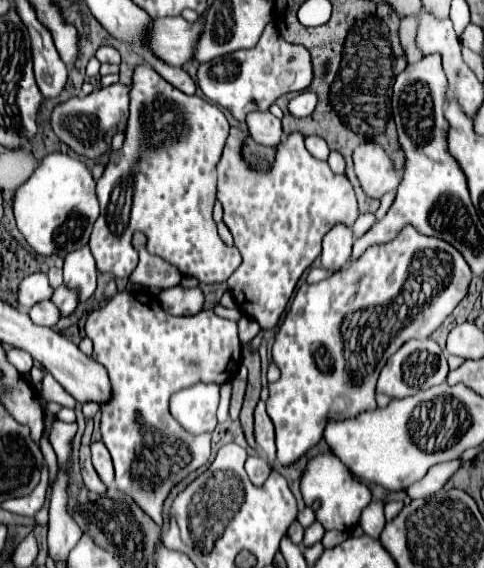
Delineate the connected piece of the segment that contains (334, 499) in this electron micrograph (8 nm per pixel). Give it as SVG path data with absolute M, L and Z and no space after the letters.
M318 452L304 468L300 480L300 492L308 508L314 508L316 520L324 526L324 530L342 530L348 532L360 520L362 510L370 504L372 492L366 484L358 482L346 464L332 452Z

